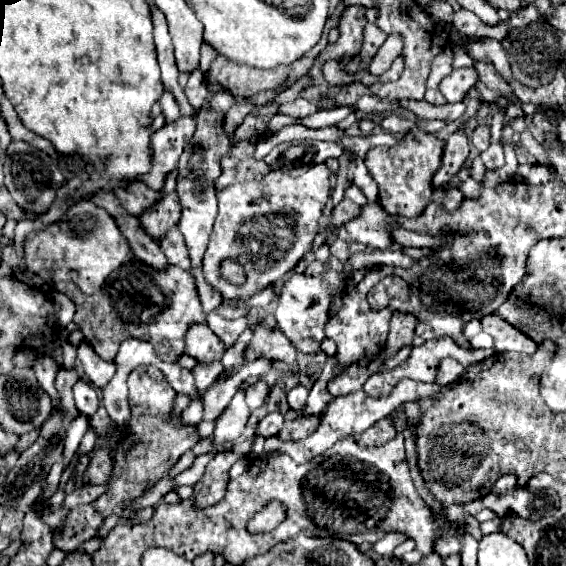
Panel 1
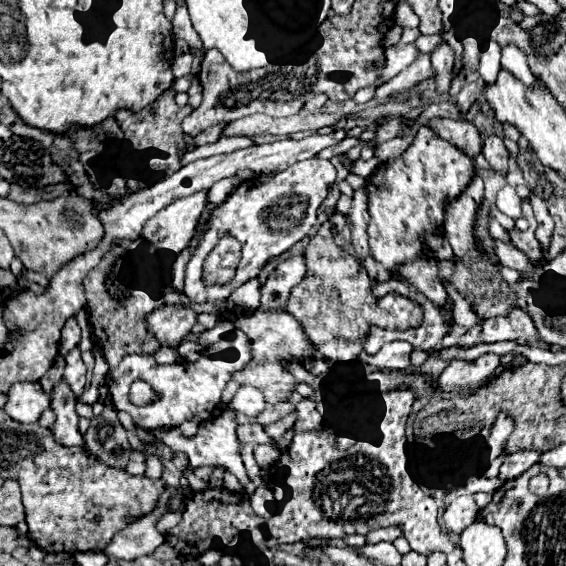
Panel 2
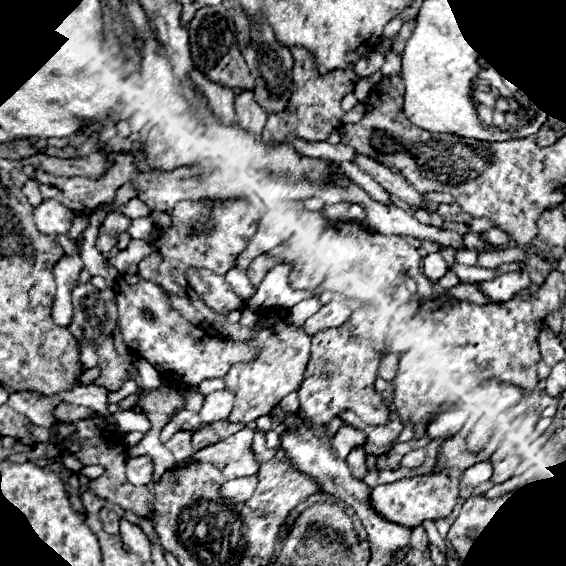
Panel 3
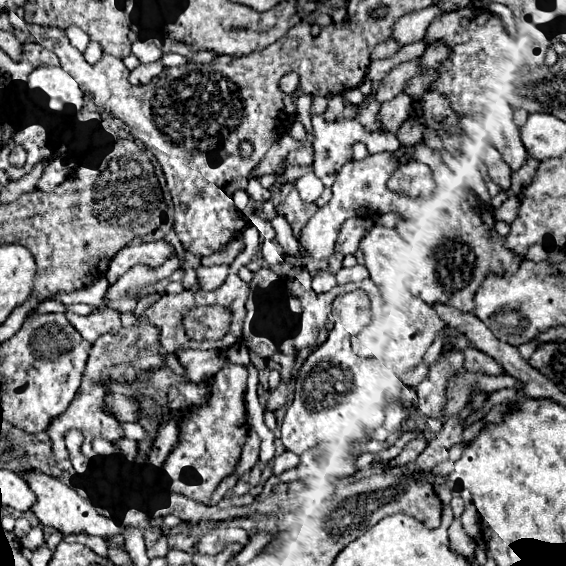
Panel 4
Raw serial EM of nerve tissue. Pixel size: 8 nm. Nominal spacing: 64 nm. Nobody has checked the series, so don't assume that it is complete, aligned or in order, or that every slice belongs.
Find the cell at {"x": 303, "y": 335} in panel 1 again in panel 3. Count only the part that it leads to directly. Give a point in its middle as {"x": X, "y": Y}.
{"x": 332, "y": 315}

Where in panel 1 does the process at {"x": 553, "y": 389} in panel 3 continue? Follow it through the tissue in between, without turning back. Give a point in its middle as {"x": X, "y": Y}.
{"x": 481, "y": 136}

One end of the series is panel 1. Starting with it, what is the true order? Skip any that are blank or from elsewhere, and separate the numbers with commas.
1, 4, 2, 3

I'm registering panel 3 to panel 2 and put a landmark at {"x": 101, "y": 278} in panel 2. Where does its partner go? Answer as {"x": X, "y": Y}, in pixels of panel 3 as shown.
{"x": 188, "y": 211}

